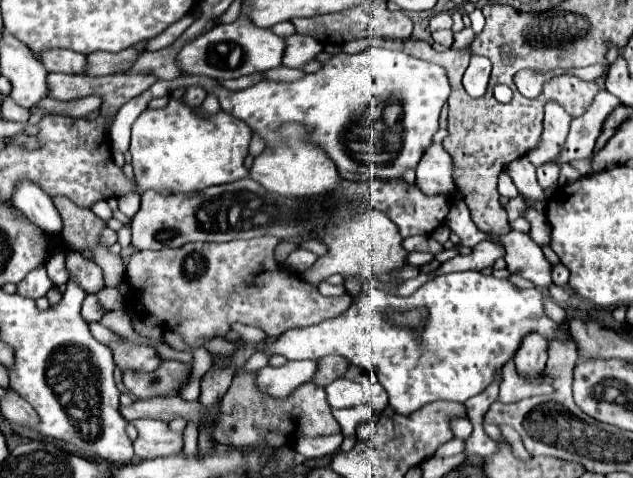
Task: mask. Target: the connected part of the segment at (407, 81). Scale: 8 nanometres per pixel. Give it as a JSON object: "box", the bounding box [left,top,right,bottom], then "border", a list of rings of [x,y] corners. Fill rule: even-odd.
{"box":[109,47,451,181],"border":[[[369,47],[357,55],[333,55],[321,71],[309,73],[299,81],[261,81],[243,91],[227,91],[217,85],[215,79],[181,73],[173,81],[157,81],[149,91],[119,109],[109,129],[111,147],[121,153],[129,149],[131,125],[139,113],[147,109],[151,99],[167,97],[179,87],[187,89],[193,85],[203,87],[207,93],[215,93],[223,111],[243,119],[267,141],[267,145],[277,143],[277,127],[281,123],[297,121],[307,125],[313,131],[311,141],[327,151],[337,165],[339,175],[347,181],[369,181],[373,177],[391,181],[403,177],[407,169],[415,169],[425,149],[433,143],[433,135],[439,131],[439,113],[451,93],[443,67],[415,59],[403,51],[377,47]]]}

